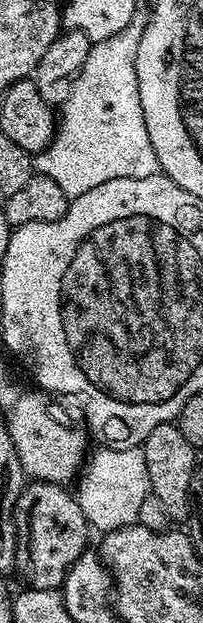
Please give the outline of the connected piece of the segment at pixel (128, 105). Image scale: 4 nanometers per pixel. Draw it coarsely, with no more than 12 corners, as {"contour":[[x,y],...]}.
{"contour":[[135,17],[91,46],[33,156],[70,200],[159,174]]}

